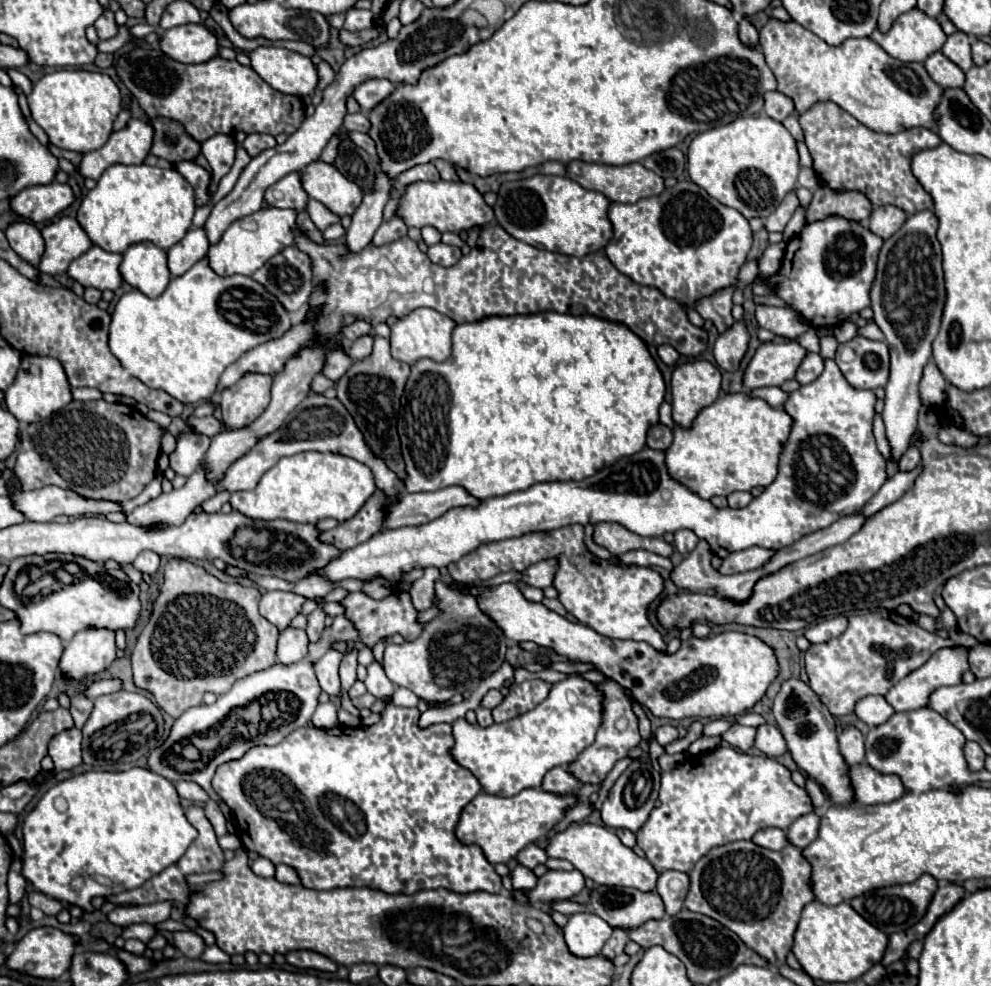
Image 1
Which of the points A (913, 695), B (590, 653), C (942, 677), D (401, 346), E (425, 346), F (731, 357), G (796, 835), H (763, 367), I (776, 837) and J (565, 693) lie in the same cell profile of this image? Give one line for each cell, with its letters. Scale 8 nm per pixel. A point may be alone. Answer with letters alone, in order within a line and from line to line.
A C
B
D E
F
G
H
I
J

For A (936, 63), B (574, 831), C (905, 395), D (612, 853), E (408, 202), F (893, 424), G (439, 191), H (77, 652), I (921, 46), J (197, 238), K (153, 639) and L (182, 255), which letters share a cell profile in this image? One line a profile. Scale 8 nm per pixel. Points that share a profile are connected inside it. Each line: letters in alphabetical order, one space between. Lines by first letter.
A
B D
C F
E G
H
I
J L
K

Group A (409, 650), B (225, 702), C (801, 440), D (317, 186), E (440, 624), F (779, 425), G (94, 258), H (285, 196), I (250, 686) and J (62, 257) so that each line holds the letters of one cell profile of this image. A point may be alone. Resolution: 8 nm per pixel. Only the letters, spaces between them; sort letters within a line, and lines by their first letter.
A E
B I
C
D
F
G
H
J

